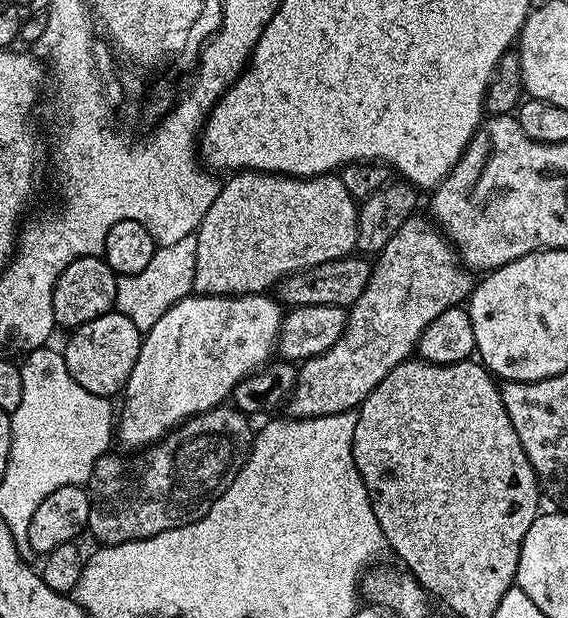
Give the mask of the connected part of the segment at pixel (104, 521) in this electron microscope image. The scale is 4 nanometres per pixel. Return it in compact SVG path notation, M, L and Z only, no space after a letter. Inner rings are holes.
M223 405L214 407L211 411L205 411L199 415L194 415L191 419L175 427L170 434L158 440L157 443L145 448L135 459L121 459L115 453L107 453L101 455L94 466L94 473L90 476L88 484L89 490L92 492L92 502L90 505L90 525L89 534L94 534L99 544L113 545L116 543L132 543L140 539L148 537L156 537L156 533L164 533L168 529L180 529L184 525L188 525L192 521L196 521L200 517L204 517L204 513L208 513L208 509L217 501L224 493L224 489L228 489L228 485L232 485L232 481L236 481L236 473L240 473L242 466L246 464L246 457L250 453L250 447L254 444L256 434L255 428L250 428L251 420L243 415L237 407L233 405Z

